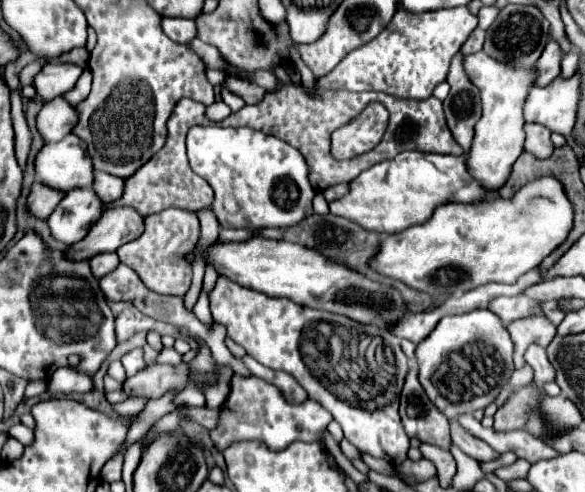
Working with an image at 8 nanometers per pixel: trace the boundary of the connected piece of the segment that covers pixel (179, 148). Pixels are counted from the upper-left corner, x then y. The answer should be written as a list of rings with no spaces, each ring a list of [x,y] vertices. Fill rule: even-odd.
[[[181,99],[171,115],[171,119],[167,121],[167,143],[161,151],[157,151],[135,175],[131,175],[129,179],[125,179],[125,189],[121,199],[105,203],[103,211],[111,209],[111,207],[133,207],[137,209],[143,217],[151,215],[151,213],[159,213],[161,209],[169,209],[169,207],[177,207],[177,209],[187,209],[187,211],[199,211],[205,207],[211,207],[213,203],[213,193],[211,187],[207,185],[205,179],[201,179],[197,173],[191,171],[189,161],[187,161],[187,153],[185,153],[185,137],[187,131],[193,125],[205,125],[209,123],[205,117],[205,105],[193,101],[193,99]]]

